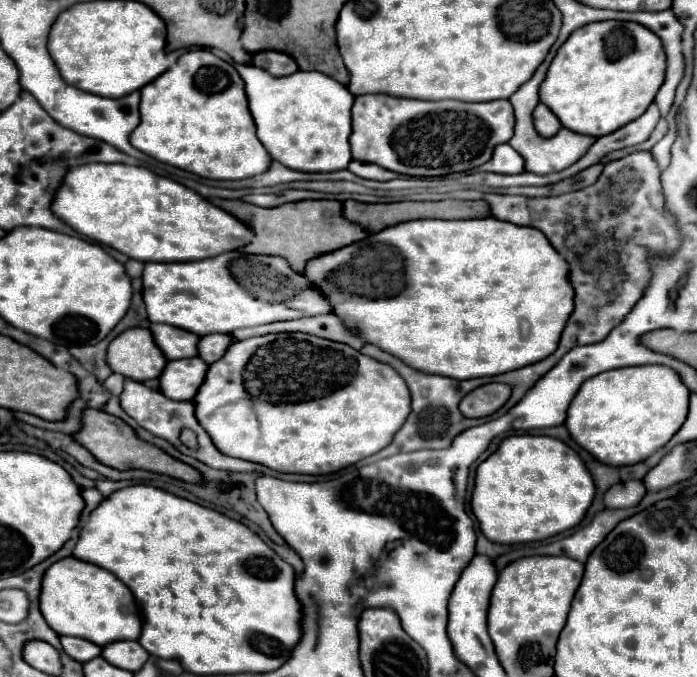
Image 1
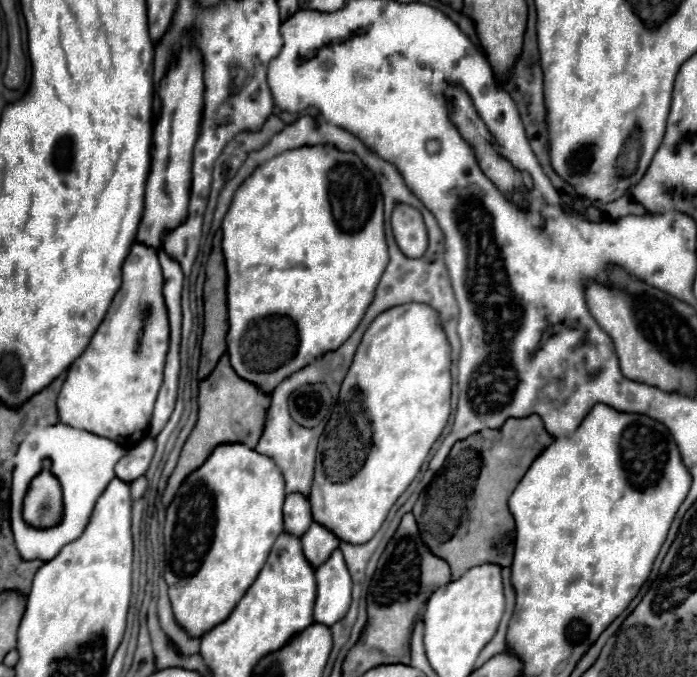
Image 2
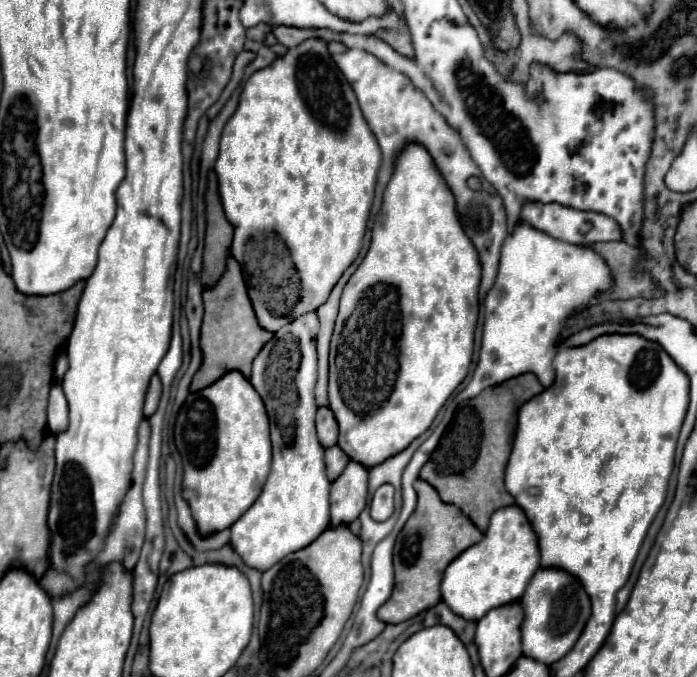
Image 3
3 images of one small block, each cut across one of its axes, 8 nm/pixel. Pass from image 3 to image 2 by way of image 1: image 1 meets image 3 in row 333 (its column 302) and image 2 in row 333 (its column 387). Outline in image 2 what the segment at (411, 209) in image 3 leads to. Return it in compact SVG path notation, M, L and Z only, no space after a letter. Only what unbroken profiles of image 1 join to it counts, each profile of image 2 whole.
M408 302L374 318L358 344L352 366L342 382L336 408L332 410L332 418L318 442L314 484L310 488L314 522L324 524L340 540L350 544L366 544L372 540L392 504L420 472L432 444L448 422L452 388L450 364L450 342L442 330L440 316L432 306Z

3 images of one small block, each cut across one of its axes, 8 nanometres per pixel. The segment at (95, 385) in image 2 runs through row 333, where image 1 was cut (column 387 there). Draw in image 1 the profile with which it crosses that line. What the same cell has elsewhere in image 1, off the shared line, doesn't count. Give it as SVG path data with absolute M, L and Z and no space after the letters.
M386 94L356 96L352 108L352 158L372 162L386 170L416 176L440 178L454 172L470 172L492 158L494 146L514 134L514 112L508 100L468 104L458 100L408 100Z

